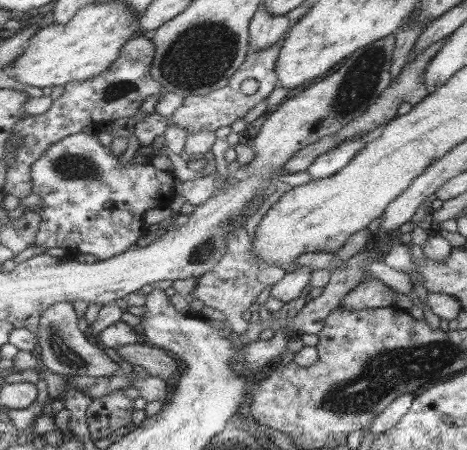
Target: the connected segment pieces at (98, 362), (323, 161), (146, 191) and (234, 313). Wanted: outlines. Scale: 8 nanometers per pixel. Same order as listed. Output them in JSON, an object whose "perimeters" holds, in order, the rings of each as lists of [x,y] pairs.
{"perimeters":[[[[64,300],[48,306],[38,320],[36,330],[38,346],[40,346],[40,362],[54,374],[64,378],[69,376],[111,377],[118,374],[120,366],[107,356],[102,347],[88,342],[84,332],[78,328],[78,316],[72,303]]],[[[384,122],[384,124],[380,124],[378,128],[374,128],[372,132],[362,134],[358,139],[354,138],[354,140],[348,140],[348,142],[343,142],[341,145],[338,144],[336,148],[332,148],[332,150],[325,152],[325,154],[321,154],[310,164],[307,172],[314,180],[336,174],[336,172],[339,172],[346,164],[350,163],[352,158],[356,157],[356,153],[362,150],[368,141],[380,137],[382,131],[384,131],[384,128],[386,128],[388,124],[389,122]]],[[[83,131],[81,133],[72,134],[69,137],[63,138],[56,145],[50,146],[44,153],[44,156],[38,158],[32,166],[32,179],[33,179],[33,193],[38,194],[41,197],[40,210],[42,210],[41,224],[36,234],[35,245],[44,250],[51,248],[68,248],[76,249],[82,254],[90,254],[95,256],[98,261],[104,261],[113,257],[117,257],[120,254],[126,253],[128,248],[132,244],[136,244],[136,240],[142,236],[142,228],[140,228],[140,216],[144,216],[146,210],[150,208],[162,208],[160,204],[164,202],[172,203],[174,198],[174,178],[170,174],[164,174],[160,170],[156,170],[152,164],[142,164],[142,166],[136,166],[136,164],[130,164],[130,161],[120,161],[120,156],[115,155],[111,148],[108,148],[100,143],[96,134],[88,135]]],[[[246,229],[238,230],[234,235],[230,235],[227,241],[229,249],[226,250],[225,257],[218,262],[217,266],[214,266],[210,273],[197,279],[193,294],[189,298],[200,300],[206,306],[220,310],[233,327],[232,333],[236,332],[241,337],[249,324],[242,313],[254,306],[265,288],[276,285],[288,273],[276,265],[267,266],[264,262],[258,261],[253,254],[251,240],[251,233]]]]}

